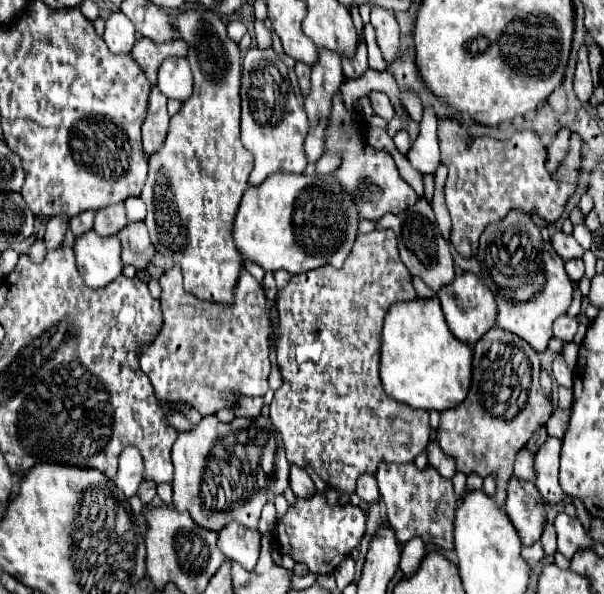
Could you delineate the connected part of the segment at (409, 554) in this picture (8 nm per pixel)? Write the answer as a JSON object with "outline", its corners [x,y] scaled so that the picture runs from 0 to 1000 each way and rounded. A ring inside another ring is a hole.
{"outline":[[[680,907],[674,918],[667,918],[664,944],[661,944],[661,958],[667,961],[667,968],[680,971],[694,958],[704,934],[707,934],[707,928],[704,928],[704,914],[697,907]]]}

